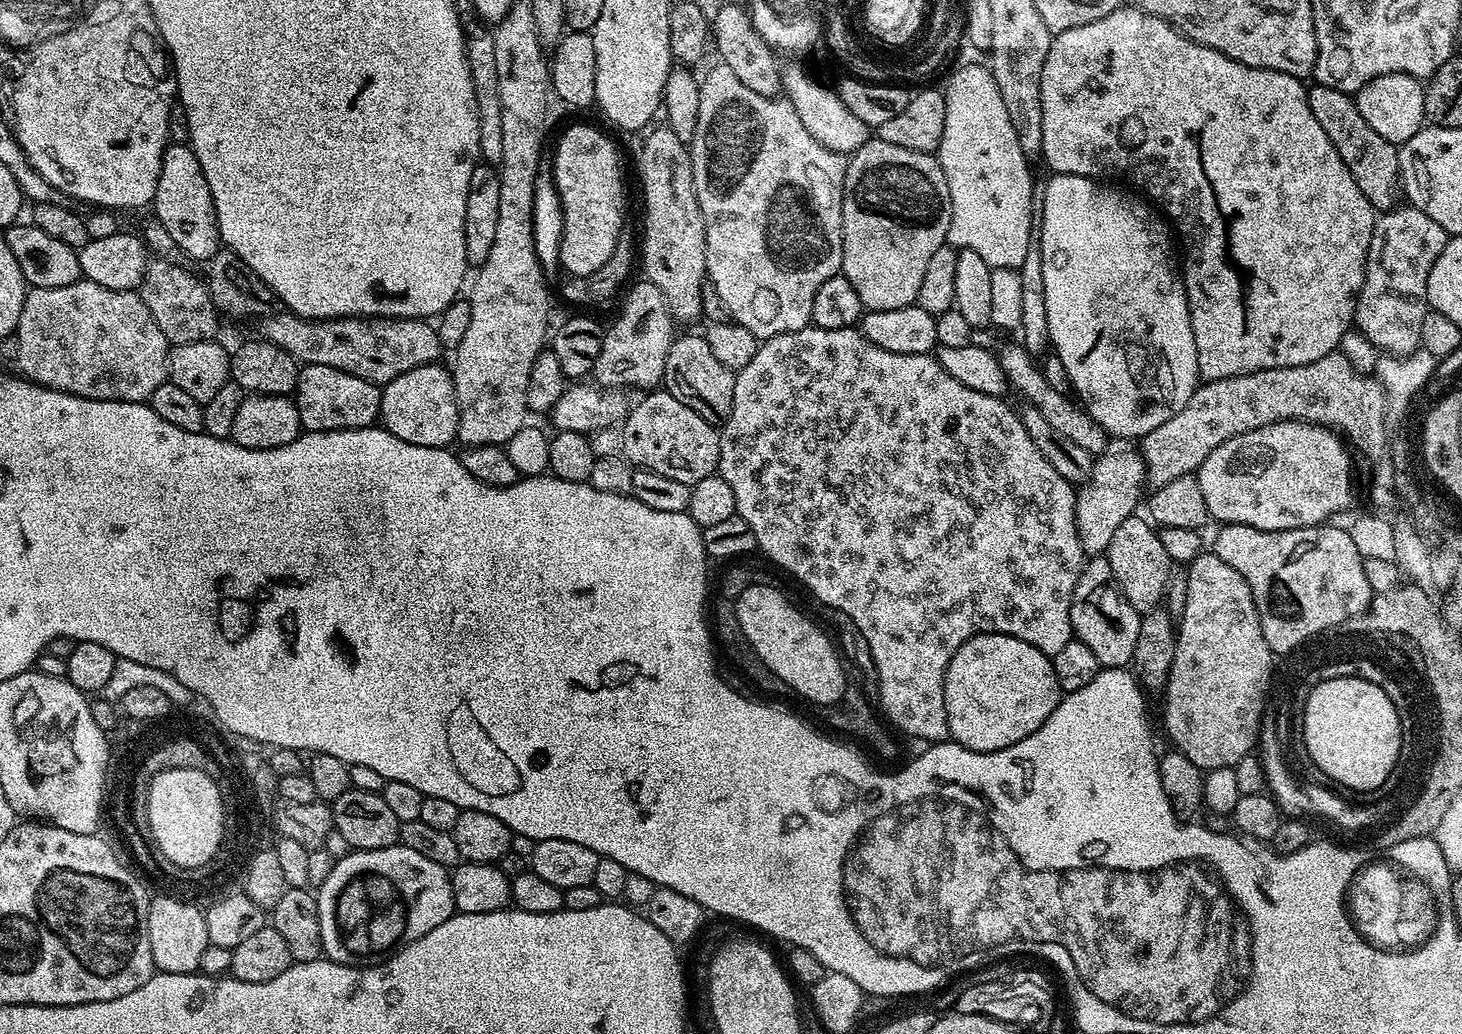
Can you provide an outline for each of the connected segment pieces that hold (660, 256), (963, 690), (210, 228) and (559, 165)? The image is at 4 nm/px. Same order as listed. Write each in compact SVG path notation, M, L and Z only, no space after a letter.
M660 126L660 128L653 127L647 133L648 137L644 140L644 145L640 148L640 184L644 187L644 210L642 209L642 231L644 230L644 238L640 240L640 264L644 266L643 275L645 279L651 281L652 284L658 286L663 291L663 296L667 300L667 304L677 320L690 320L702 314L701 310L701 288L707 279L707 272L705 270L705 218L700 209L700 203L696 197L694 190L694 174L692 173L692 153L689 145L682 142L682 138L678 138L678 134L674 134L674 130L670 130L667 126Z
M979 632L950 658L944 672L948 735L966 750L1006 750L1038 730L1062 701L1054 666L1042 650L1001 632Z
M172 142L165 148L162 170L158 174L158 190L154 190L150 208L156 211L153 212L155 219L166 227L166 232L186 258L207 262L222 246L216 211L210 186L206 186L206 174L202 174L202 162L198 162L198 154L194 154L191 143L183 143Z
M576 124L566 129L556 144L554 175L564 211L560 267L569 277L593 274L610 261L623 228L620 216L626 204L620 152L606 133L588 124Z

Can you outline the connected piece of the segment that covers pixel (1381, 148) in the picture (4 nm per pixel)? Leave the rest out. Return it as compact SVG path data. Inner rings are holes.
M1313 83L1308 88L1308 105L1318 126L1326 130L1326 138L1334 142L1334 150L1338 150L1350 174L1354 174L1354 182L1358 182L1358 190L1362 190L1362 194L1370 198L1404 196L1404 187L1400 181L1400 154L1397 145L1382 138L1382 134L1378 134L1368 125L1366 118L1358 114L1356 101L1349 93Z

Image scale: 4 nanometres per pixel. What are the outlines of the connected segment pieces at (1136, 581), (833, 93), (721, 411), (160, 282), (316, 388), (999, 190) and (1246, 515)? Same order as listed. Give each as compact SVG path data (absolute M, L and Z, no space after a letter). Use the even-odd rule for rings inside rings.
M1140 514L1127 516L1122 526L1114 530L1114 538L1110 540L1106 555L1116 587L1130 602L1130 606L1136 608L1137 612L1148 614L1147 612L1156 603L1159 605L1165 599L1167 580L1174 569L1174 562L1170 557L1164 560L1166 550L1162 547L1162 542L1156 544L1156 539L1160 537L1159 531L1144 516L1143 518L1140 517Z
M800 64L783 65L780 73L783 95L798 110L798 118L802 118L802 126L822 142L830 150L841 154L851 154L859 150L870 138L870 129L862 122L862 118L850 114L842 102L839 91L835 87L827 88L820 80L815 80Z
M703 335L679 336L672 341L670 350L666 354L663 387L682 406L690 406L694 414L706 418L714 426L728 419L730 410L734 406L734 386L737 373L731 372L717 356L710 351L710 346L704 341Z
M153 259L138 289L140 300L145 304L143 307L150 314L154 314L158 330L162 330L162 334L166 334L166 338L173 345L213 339L220 328L221 320L216 303L201 277L199 280L190 269L183 268L182 265L183 263L175 260Z
M305 364L301 367L298 374L298 382L296 383L296 391L294 393L294 399L296 402L296 409L300 415L301 429L309 432L329 432L330 430L350 430L351 428L371 428L377 423L380 414L380 394L381 389L375 384L366 382L362 378L354 378L354 374L346 374L342 370L338 370L334 366L314 366L313 364Z
M971 62L964 71L959 71L947 77L948 85L943 85L942 91L946 102L946 127L942 129L942 142L938 159L942 170L946 174L946 186L950 186L950 202L952 203L953 223L948 231L947 243L957 249L969 248L974 250L986 262L991 269L1013 268L1019 270L1026 256L1026 248L1029 245L1030 230L1034 223L1034 212L1032 216L1032 168L1030 158L1022 150L1018 142L1018 134L1014 130L1014 122L1010 122L1010 114L1006 114L1006 106L1002 103L1002 94L998 91L998 82L994 82L991 67Z
M1283 420L1280 422L1280 430L1290 430L1290 434L1284 436L1286 444L1282 444L1278 450L1278 456L1274 458L1272 466L1268 468L1268 476L1264 478L1228 476L1228 466L1234 470L1234 438L1222 442L1222 446L1218 446L1218 450L1214 450L1210 458L1202 462L1195 478L1200 483L1208 515L1213 521L1220 520L1221 525L1254 526L1258 530L1271 532L1315 528L1331 521L1328 520L1331 516L1351 506L1353 453L1349 445L1332 429L1323 428L1321 424L1307 424L1305 420ZM1262 486L1266 486L1266 492L1278 492L1262 494ZM1270 498L1274 498L1272 506Z

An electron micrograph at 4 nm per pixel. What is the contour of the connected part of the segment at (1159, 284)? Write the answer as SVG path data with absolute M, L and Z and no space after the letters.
M1056 174L1051 178L1053 180L1044 188L1044 213L1041 216L1039 213L1038 216L1042 230L1042 277L1045 279L1046 317L1049 322L1051 347L1056 348L1056 356L1060 359L1073 390L1077 392L1075 395L1079 403L1084 411L1090 414L1090 418L1094 418L1094 422L1098 422L1098 426L1102 426L1102 430L1106 430L1109 437L1121 436L1124 440L1135 441L1141 436L1150 434L1154 426L1162 426L1162 422L1178 414L1178 410L1182 410L1182 406L1190 402L1198 387L1200 371L1198 354L1194 346L1194 330L1190 322L1188 295L1184 289L1183 275L1178 271L1177 257L1176 260L1172 257L1171 240L1174 240L1174 236L1165 217L1159 211L1153 210L1143 199L1135 200L1134 197L1119 192L1116 186L1109 186L1090 176Z

